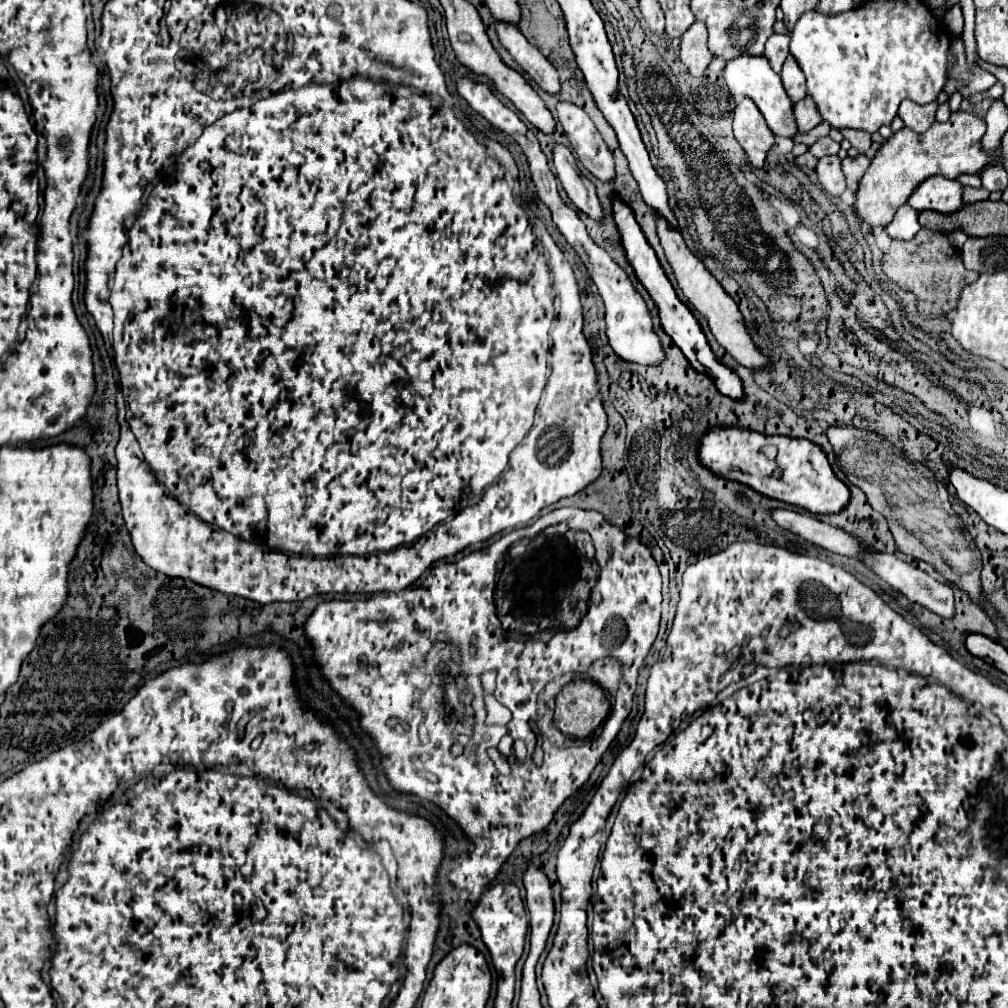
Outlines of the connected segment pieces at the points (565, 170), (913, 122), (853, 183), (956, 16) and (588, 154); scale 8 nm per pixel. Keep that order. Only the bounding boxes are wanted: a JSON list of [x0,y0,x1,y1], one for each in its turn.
[[553,143,603,219],[899,99,937,133],[841,155,869,191],[943,5,963,35],[557,101,613,181]]

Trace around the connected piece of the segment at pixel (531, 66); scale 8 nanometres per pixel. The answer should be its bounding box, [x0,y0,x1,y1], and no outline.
[495,19,559,93]

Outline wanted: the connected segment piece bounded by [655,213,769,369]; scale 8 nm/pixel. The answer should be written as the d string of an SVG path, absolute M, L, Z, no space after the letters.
M655 213L655 223L657 223L657 235L661 239L661 247L665 251L667 261L671 263L671 269L673 269L675 279L679 283L679 289L685 293L685 297L693 295L693 301L689 301L689 303L709 321L709 329L715 335L715 339L719 341L719 345L723 345L741 365L745 365L749 369L769 367L769 359L753 345L753 341L745 329L745 323L743 323L743 317L739 313L737 303L723 291L719 281L703 267L703 263L687 249L679 229L671 227L669 221L665 217L661 217L659 213Z

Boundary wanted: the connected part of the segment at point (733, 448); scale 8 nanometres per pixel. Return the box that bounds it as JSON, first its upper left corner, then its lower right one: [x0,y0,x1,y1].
[701,429,851,515]

